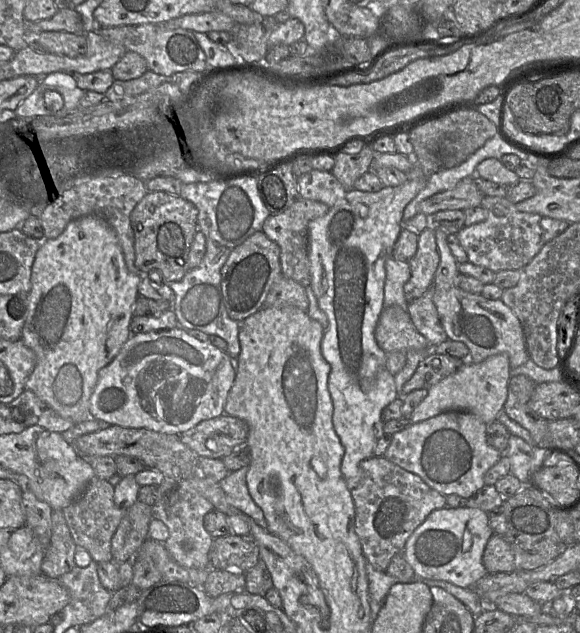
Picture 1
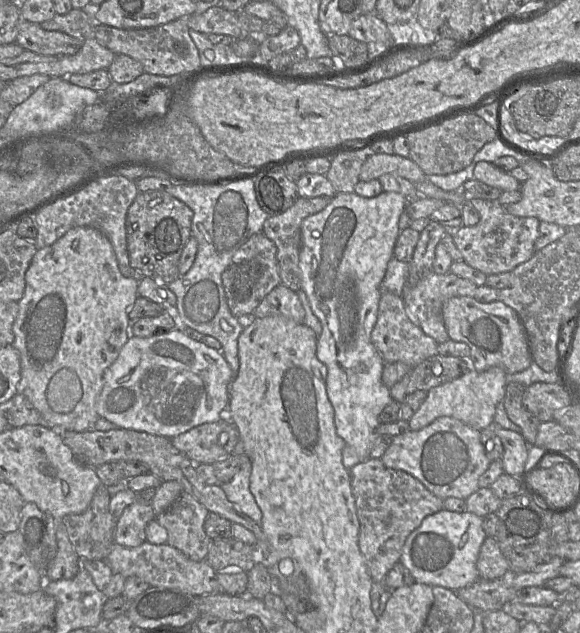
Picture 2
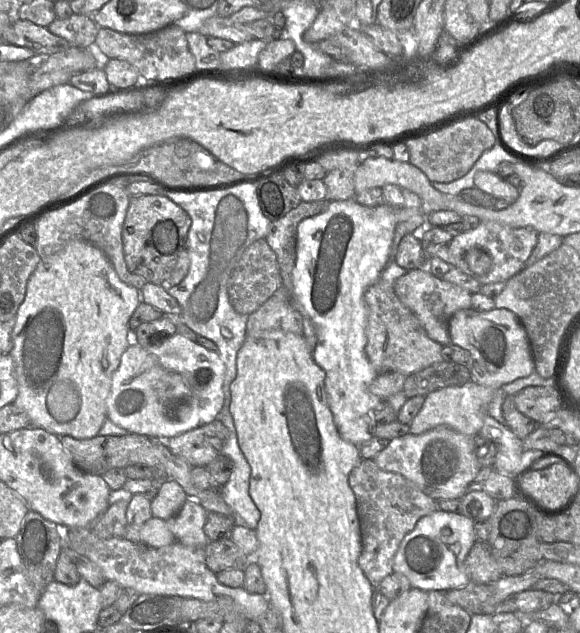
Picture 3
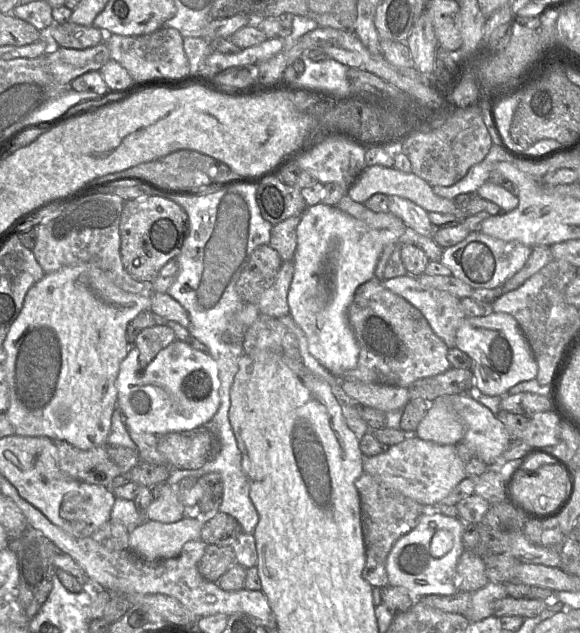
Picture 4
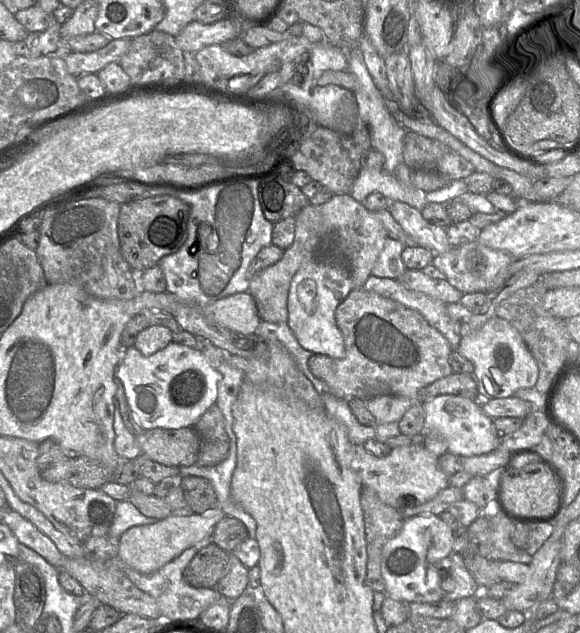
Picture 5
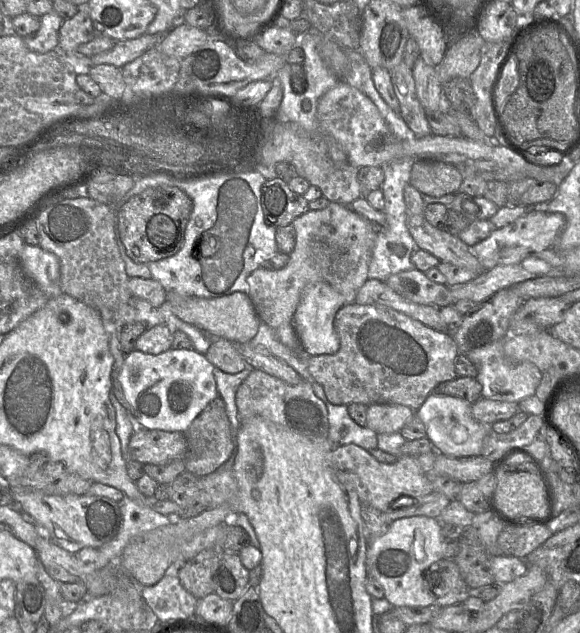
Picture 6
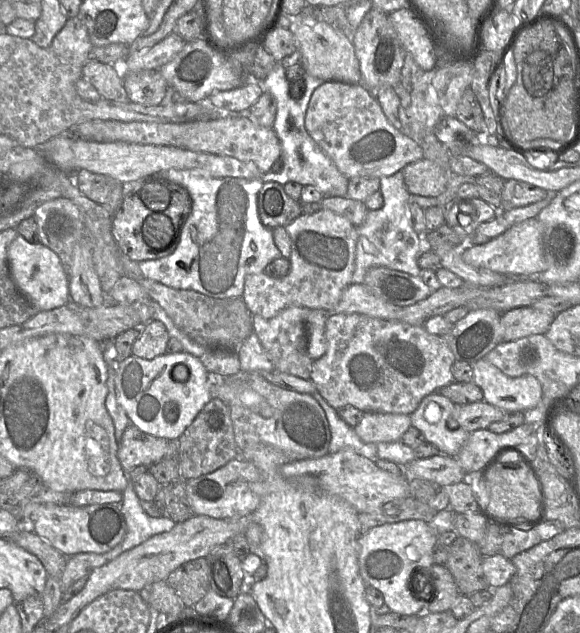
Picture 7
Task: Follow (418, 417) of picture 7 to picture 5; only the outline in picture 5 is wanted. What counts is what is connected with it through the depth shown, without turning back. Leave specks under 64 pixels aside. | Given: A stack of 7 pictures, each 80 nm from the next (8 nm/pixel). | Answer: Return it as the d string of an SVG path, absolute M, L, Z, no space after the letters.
M444 394L422 404L425 420L421 434L424 437L429 435L443 438L448 445L447 452L465 457L488 454L499 447L500 439L494 421L483 412L477 399Z

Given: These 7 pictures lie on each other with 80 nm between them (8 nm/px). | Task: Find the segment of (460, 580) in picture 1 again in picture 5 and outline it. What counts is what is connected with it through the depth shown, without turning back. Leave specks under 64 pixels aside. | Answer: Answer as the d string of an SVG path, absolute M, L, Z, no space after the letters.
M420 514L405 519L400 532L384 545L381 554L380 567L386 596L407 603L432 603L442 600L446 594L442 588L445 577L444 562L453 553L453 542L453 531L438 515Z

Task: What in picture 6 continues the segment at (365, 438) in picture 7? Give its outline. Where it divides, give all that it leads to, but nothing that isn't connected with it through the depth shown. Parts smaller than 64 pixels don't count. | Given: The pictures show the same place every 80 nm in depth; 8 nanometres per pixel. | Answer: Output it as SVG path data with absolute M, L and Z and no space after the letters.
M372 404L367 408L366 427L377 434L400 432L414 412L411 408L398 404Z

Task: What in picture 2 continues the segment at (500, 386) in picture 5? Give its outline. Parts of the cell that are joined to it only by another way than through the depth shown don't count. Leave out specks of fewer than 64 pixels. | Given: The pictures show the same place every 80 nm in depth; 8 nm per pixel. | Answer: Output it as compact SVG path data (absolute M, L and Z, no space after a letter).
M452 297L443 305L443 318L449 338L469 346L468 361L477 372L500 367L507 374L515 374L527 369L533 361L528 336L518 314L499 300L481 303L474 297Z

